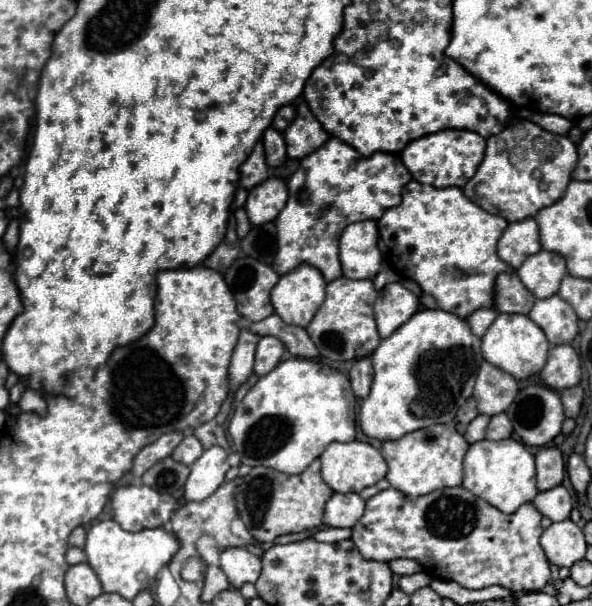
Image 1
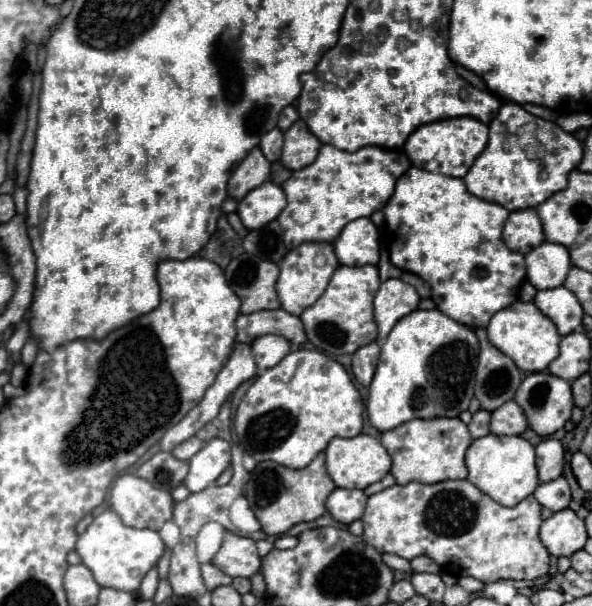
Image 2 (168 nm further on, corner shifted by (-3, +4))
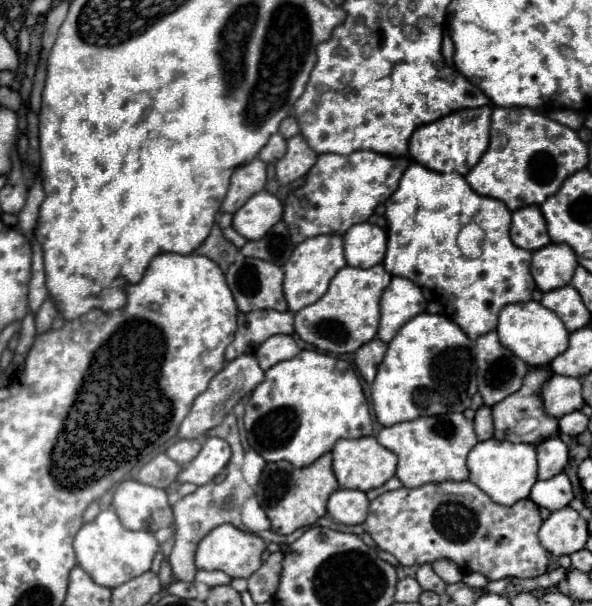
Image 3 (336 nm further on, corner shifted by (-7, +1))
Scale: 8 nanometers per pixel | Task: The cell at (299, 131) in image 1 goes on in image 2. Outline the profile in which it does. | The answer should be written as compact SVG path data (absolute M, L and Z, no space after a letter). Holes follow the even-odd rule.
M298 119L286 133L284 133L284 151L282 151L282 165L290 171L302 169L316 159L320 149L320 141L308 131L306 123Z

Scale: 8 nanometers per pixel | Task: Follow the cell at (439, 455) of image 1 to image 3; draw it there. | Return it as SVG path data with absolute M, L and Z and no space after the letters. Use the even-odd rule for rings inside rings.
M444 414L430 418L416 418L412 422L400 422L378 432L378 442L398 456L396 476L406 488L416 488L428 482L446 480L468 480L466 456L476 446L478 438L474 434L472 422L464 414Z

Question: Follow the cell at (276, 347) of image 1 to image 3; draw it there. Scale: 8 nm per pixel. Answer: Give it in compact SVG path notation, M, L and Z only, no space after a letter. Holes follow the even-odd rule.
M278 334L278 336L272 336L272 338L268 338L266 342L262 342L258 346L256 358L260 362L260 368L268 370L268 368L272 368L278 362L294 358L298 352L300 352L300 348L298 348L298 344L294 342L292 336Z

